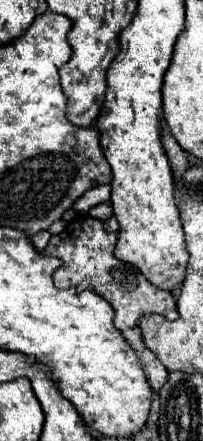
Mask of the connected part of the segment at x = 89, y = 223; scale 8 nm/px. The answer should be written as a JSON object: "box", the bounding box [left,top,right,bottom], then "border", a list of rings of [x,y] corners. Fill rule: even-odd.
{"box":[44,215,178,331],"border":[[[82,215],[74,221],[68,223],[68,227],[60,233],[54,235],[44,249],[46,255],[54,255],[62,259],[62,267],[54,273],[54,285],[58,289],[68,289],[76,287],[78,291],[84,289],[94,289],[98,295],[102,295],[116,311],[114,315],[114,327],[124,331],[128,327],[136,327],[144,315],[160,313],[168,317],[170,321],[178,319],[178,309],[176,309],[176,297],[172,291],[164,291],[156,285],[152,285],[134,265],[122,263],[114,257],[116,249],[116,233],[108,233],[102,227],[102,221]]]}

